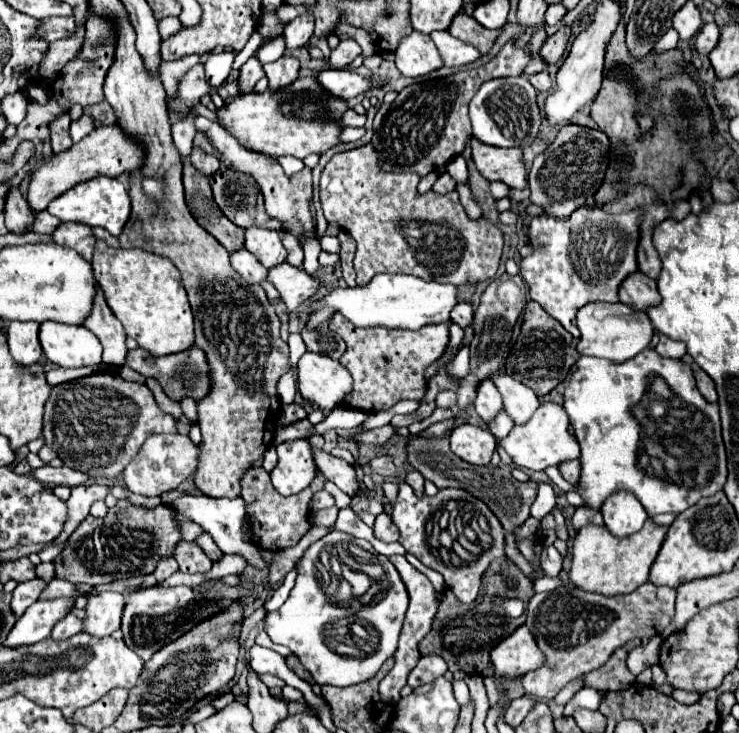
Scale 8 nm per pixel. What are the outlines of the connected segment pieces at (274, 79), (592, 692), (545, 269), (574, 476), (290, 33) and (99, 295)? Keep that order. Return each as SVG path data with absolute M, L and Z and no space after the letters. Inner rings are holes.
M284 55L274 63L266 63L264 73L266 73L268 81L270 81L272 91L288 87L298 77L298 59L292 57L292 55Z
M585 687L580 690L565 706L563 715L572 716L574 710L579 707L591 710L598 710L601 703L600 692L591 687Z
M580 207L568 219L550 215L534 217L530 223L530 239L534 253L520 263L520 275L528 283L530 299L540 303L574 337L580 335L576 327L576 311L588 301L616 303L616 285L628 273L636 271L640 213L608 215L602 209ZM538 245L542 245L538 249Z
M574 459L574 461L564 461L564 463L560 463L560 473L564 475L564 479L568 481L568 483L576 483L578 481L578 475L580 475L580 461L578 459Z
M304 15L304 17L296 17L294 21L290 21L282 33L282 37L286 41L286 53L292 53L292 51L304 47L310 41L312 33L314 33L312 17Z
M96 285L96 295L94 295L94 305L92 311L88 313L88 317L84 319L84 327L92 329L92 333L100 339L104 353L102 353L102 361L110 363L110 365L122 365L124 357L126 357L126 333L120 325L120 321L114 317L114 313L110 311L110 307L106 305L104 299L104 291L100 285Z

